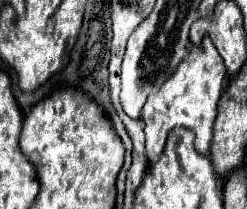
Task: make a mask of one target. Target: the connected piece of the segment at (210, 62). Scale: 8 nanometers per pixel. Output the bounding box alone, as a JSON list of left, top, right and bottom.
[142,36,226,164]

